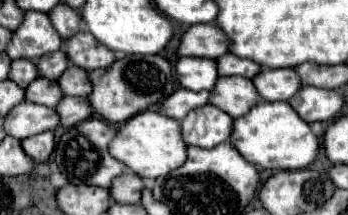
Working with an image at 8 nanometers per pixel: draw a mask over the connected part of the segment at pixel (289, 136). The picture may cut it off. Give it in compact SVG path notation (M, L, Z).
M259 102L253 106L245 118L233 120L233 134L229 142L247 162L269 170L307 168L319 154L317 136L311 132L307 122L293 114L293 108L287 102Z

